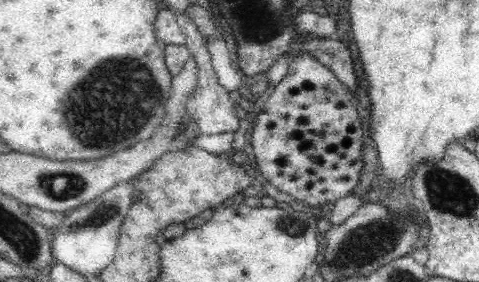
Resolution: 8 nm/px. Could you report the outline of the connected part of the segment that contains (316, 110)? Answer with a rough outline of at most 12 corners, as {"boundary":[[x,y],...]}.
{"boundary":[[303,53],[257,114],[256,167],[320,207],[362,170],[362,122]]}

